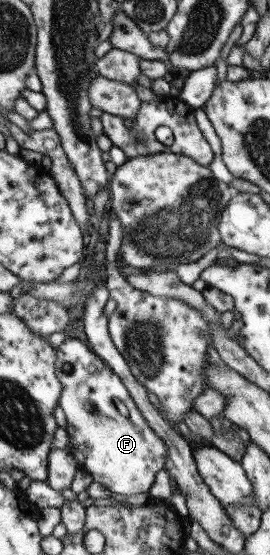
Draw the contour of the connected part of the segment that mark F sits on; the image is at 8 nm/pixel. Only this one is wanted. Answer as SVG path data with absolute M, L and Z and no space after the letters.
M71 335L55 347L54 373L60 382L57 405L65 417L63 429L68 436L66 450L74 458L77 467L88 473L92 481L100 483L111 493L118 495L138 495L149 491L157 471L163 468L167 451L162 438L146 425L139 409L134 405L128 390L120 378L92 350Z

